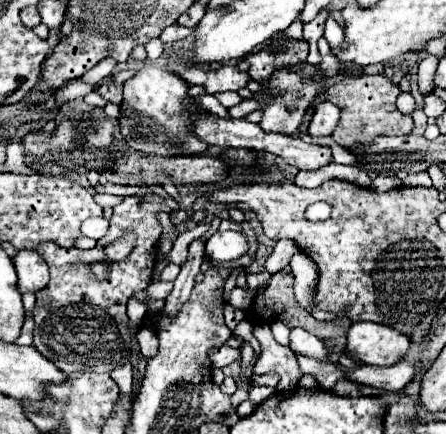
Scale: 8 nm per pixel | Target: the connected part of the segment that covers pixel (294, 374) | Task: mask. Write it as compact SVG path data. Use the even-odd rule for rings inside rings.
M258 324L254 326L254 336L262 344L260 360L254 364L254 374L264 374L264 372L276 372L280 376L278 390L292 390L298 386L300 380L300 368L296 362L296 356L290 348L280 346L270 332L268 324Z

